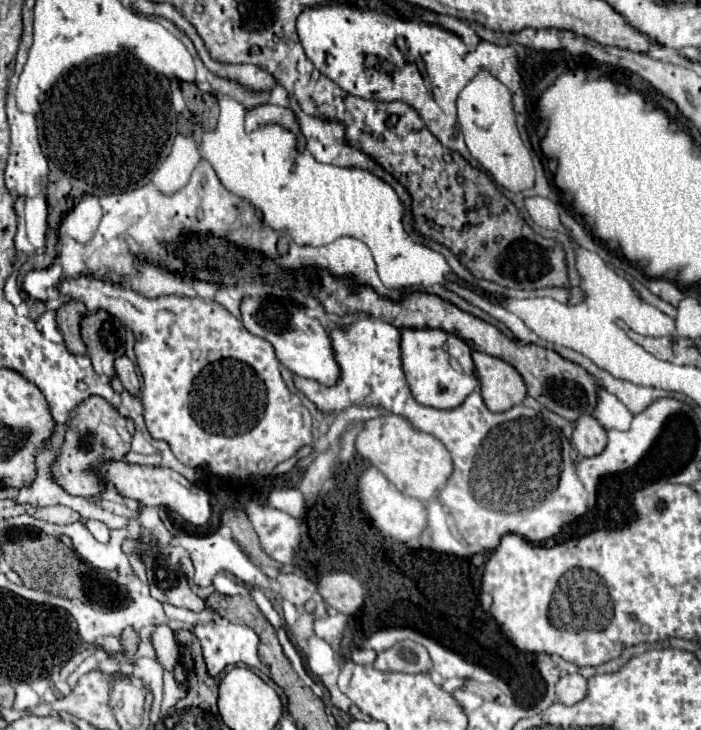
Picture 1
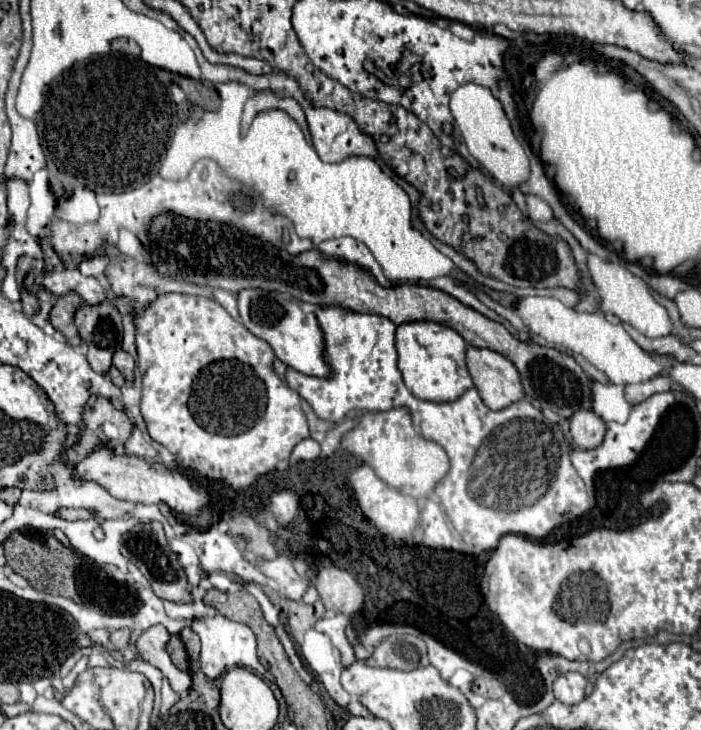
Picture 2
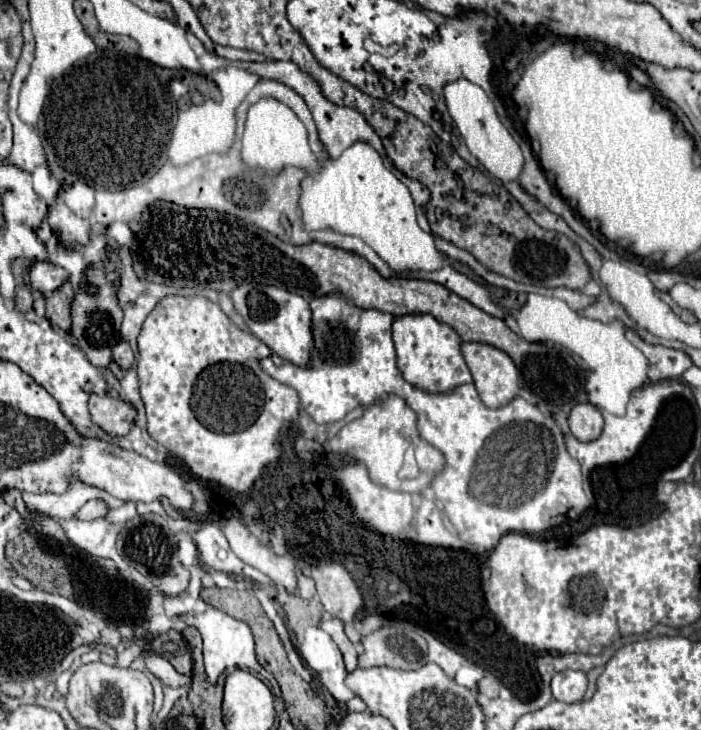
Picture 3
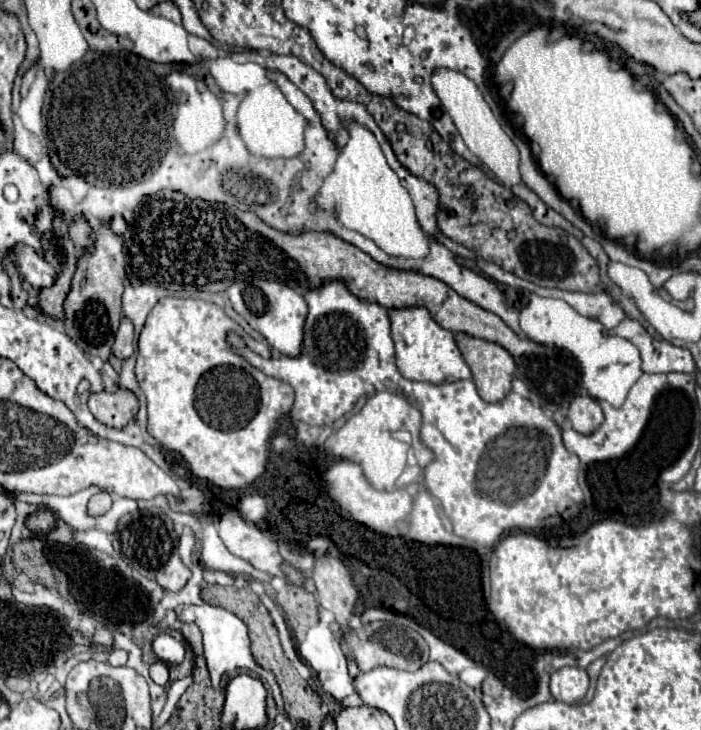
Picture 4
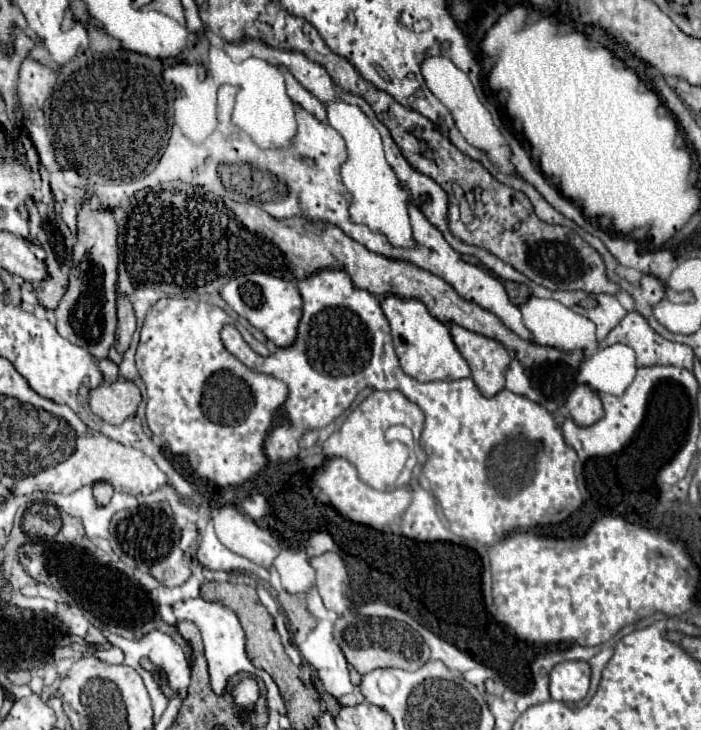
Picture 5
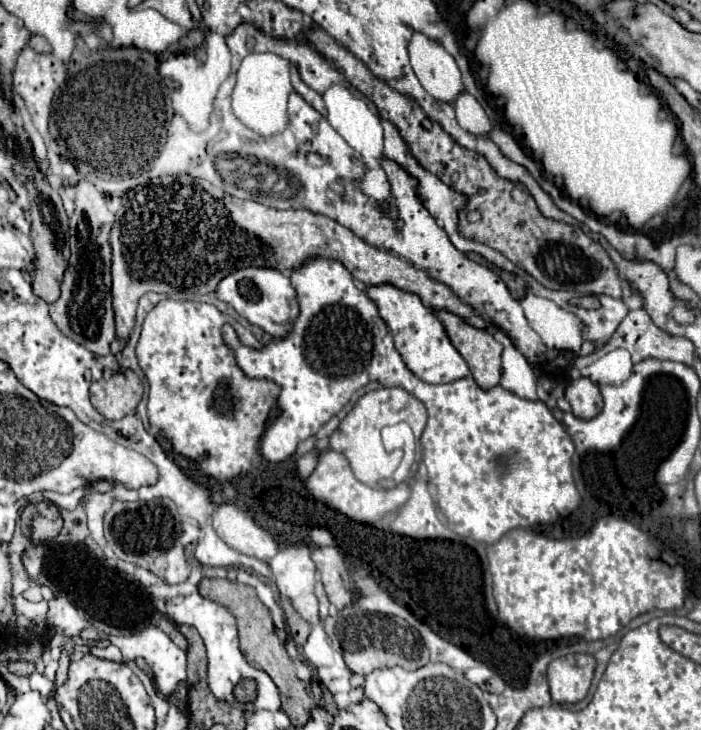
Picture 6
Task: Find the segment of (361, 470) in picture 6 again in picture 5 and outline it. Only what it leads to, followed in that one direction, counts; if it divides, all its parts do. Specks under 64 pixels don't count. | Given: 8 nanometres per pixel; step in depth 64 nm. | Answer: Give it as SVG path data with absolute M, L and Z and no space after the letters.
M388 390L388 392L372 392L368 398L362 400L362 404L348 414L340 430L336 430L324 444L326 456L342 456L346 458L356 470L360 480L364 480L368 486L376 490L386 490L396 482L400 473L406 468L406 461L411 450L402 442L388 442L384 436L384 430L394 424L404 424L414 432L414 438L418 440L424 428L424 412L420 412L418 404L412 404L400 390Z

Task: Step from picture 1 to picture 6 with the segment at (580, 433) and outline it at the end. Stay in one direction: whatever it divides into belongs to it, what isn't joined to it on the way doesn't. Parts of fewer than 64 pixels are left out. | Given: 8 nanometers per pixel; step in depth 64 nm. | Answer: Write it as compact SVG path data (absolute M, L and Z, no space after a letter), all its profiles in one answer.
M588 378L572 380L566 388L566 400L572 406L572 412L580 418L592 418L602 410L602 394L598 384L592 384Z

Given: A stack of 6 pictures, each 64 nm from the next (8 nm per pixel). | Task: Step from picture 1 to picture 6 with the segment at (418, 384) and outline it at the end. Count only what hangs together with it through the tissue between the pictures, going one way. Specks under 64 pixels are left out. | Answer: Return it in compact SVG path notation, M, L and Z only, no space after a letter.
M376 284L376 286L364 286L364 292L368 292L368 298L378 306L380 318L388 324L394 346L404 358L406 366L424 382L430 384L448 384L458 378L464 378L470 374L466 360L458 354L458 350L450 344L442 322L434 316L432 310L428 310L420 298L412 292L404 292L392 284Z

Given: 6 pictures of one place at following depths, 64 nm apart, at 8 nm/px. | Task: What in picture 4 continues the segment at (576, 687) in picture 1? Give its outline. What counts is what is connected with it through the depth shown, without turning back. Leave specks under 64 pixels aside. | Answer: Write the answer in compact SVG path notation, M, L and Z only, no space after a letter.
M564 666L556 670L550 678L550 692L556 700L572 704L586 696L588 690L588 672L576 666Z

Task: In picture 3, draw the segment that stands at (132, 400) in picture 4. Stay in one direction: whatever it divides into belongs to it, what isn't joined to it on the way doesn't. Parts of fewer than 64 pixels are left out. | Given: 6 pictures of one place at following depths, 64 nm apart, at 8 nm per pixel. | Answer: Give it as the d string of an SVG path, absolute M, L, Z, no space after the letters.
M92 394L88 402L90 414L94 424L104 428L108 434L128 434L130 426L134 424L136 418L136 408L122 400L122 398L112 398L108 394Z

